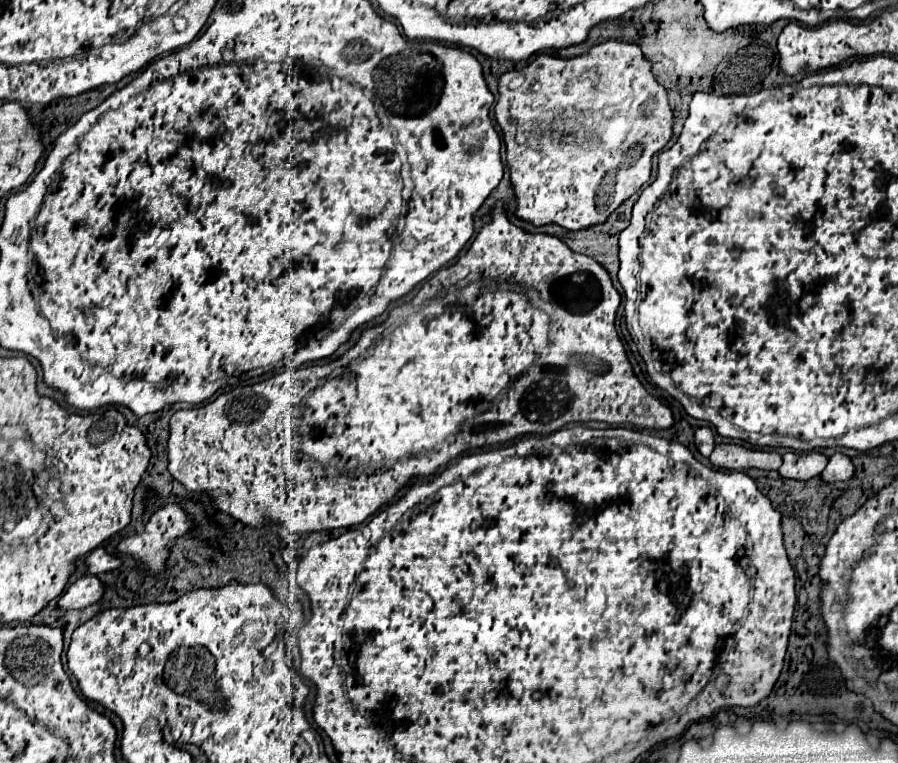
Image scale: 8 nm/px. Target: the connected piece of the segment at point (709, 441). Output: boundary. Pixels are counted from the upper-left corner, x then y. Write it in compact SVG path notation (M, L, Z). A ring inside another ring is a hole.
M708 427L694 429L694 445L696 445L696 449L698 449L700 455L710 457L710 453L714 449L714 433Z

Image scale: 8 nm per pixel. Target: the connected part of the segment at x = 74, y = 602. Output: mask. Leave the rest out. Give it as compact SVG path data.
M80 577L76 579L60 597L58 601L58 607L64 609L64 611L70 611L70 609L84 609L92 603L96 603L104 593L104 587L102 583L98 581L98 577Z

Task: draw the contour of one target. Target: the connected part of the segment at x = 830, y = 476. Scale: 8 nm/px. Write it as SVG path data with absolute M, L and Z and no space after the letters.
M834 453L826 465L826 469L820 473L820 479L824 483L836 483L836 481L848 481L854 473L854 465L850 457L842 453Z

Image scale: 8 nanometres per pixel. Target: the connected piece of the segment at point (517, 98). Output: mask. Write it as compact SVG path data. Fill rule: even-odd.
M606 41L606 43L600 43L592 49L588 49L586 53L578 55L571 59L563 59L557 55L542 53L522 71L522 77L524 77L524 83L520 85L520 89L516 91L510 91L508 89L508 83L518 77L520 71L510 71L510 73L504 73L500 75L498 79L498 103L496 103L496 109L494 109L494 117L496 117L496 123L498 127L502 129L504 133L504 143L506 143L506 159L508 159L508 167L510 167L510 181L512 181L512 189L514 189L514 197L516 197L516 217L522 219L522 221L528 221L532 223L534 227L542 227L542 225L560 225L568 231L582 231L582 229L588 229L592 225L600 225L604 223L630 195L634 195L644 183L648 183L650 179L650 171L652 171L652 155L658 153L672 137L672 109L668 105L668 97L666 97L666 89L656 81L654 73L652 73L652 63L646 60L646 57L642 55L642 49L640 45L632 43L632 41ZM532 83L540 83L540 91L532 91ZM606 101L612 101L612 115L610 115L610 109L606 105ZM534 127L540 127L540 133L538 133L538 139L532 139L534 135Z

